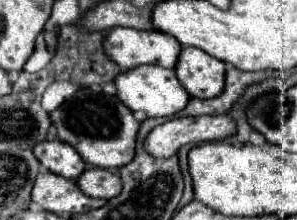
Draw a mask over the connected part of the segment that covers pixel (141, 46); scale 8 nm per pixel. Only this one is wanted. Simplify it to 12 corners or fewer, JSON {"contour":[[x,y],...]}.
{"contour":[[116,26],[104,52],[122,68],[174,68],[182,44],[160,30]]}

